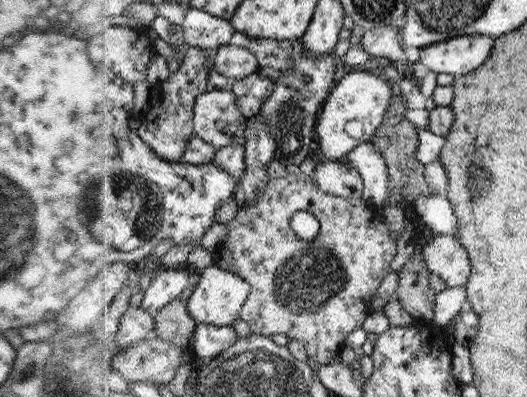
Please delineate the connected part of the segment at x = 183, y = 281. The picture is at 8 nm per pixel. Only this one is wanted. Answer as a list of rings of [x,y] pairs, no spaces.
[[[163,268],[160,274],[153,277],[151,286],[145,292],[142,307],[157,314],[170,303],[176,302],[191,287],[190,279],[192,274],[187,270]]]

